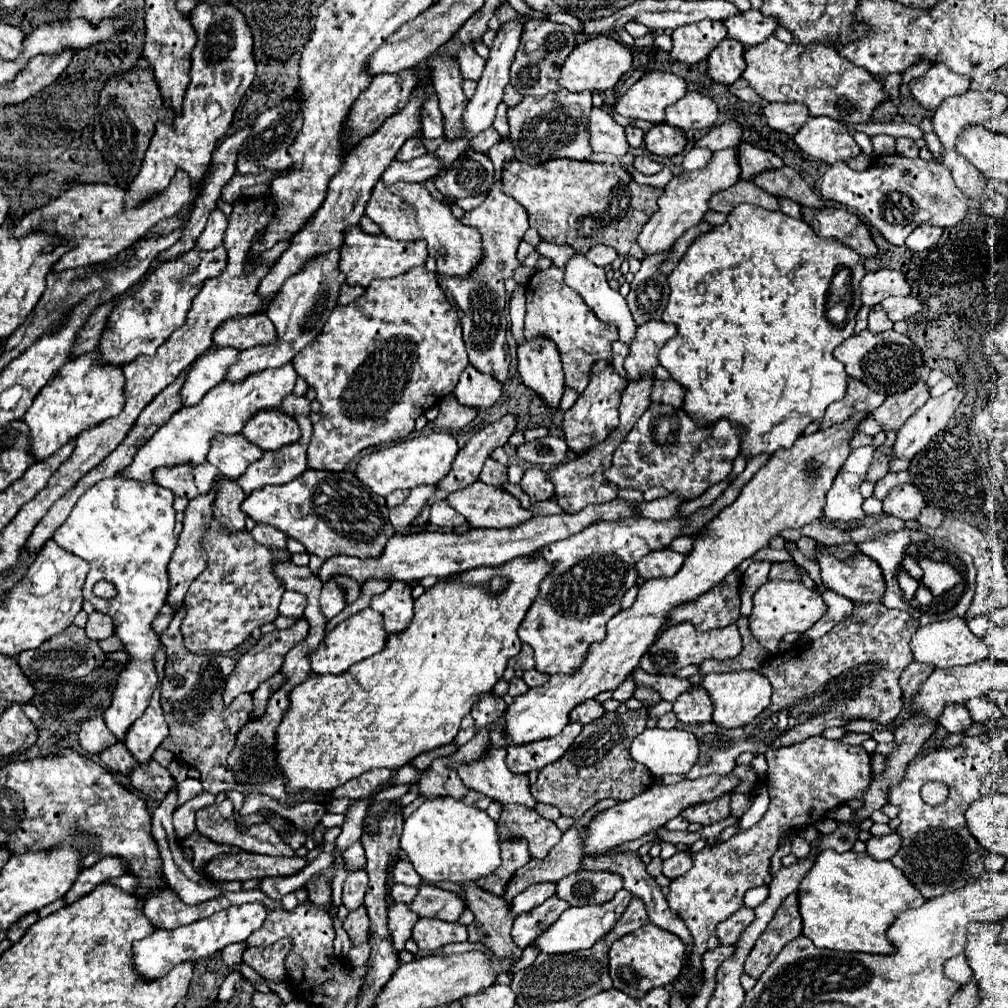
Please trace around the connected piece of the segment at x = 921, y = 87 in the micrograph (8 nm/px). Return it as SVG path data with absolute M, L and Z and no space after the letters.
M933 64L921 78L909 82L911 96L925 108L935 110L947 96L969 90L969 76L951 72L945 64Z

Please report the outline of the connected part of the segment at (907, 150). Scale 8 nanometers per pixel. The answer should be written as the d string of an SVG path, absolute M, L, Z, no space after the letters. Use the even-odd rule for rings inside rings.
M897 138L897 154L903 154L907 158L917 158L919 148L915 146L915 142L911 138Z

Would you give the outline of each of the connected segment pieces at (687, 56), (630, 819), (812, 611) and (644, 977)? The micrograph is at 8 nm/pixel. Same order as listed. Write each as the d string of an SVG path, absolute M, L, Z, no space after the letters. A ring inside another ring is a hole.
M701 20L677 28L673 34L671 56L685 64L697 64L709 58L709 52L725 38L725 24L715 20Z
M727 774L727 776L705 776L705 778L697 778L697 780L681 780L677 784L669 784L669 786L651 786L647 792L643 792L641 796L635 796L631 800L623 800L607 810L601 810L599 814L595 814L595 818L591 818L589 826L585 828L585 834L581 838L581 850L583 854L593 854L593 852L609 852L611 848L617 848L625 842L637 840L643 834L651 832L653 828L663 826L667 820L671 820L673 816L679 816L679 812L687 806L699 804L699 802L707 802L713 800L725 792L731 792L737 786L737 778Z
M769 580L753 594L753 612L749 616L749 630L757 642L767 648L771 654L777 650L779 640L789 632L809 630L823 614L827 606L815 590L809 590L799 580Z
M651 922L615 940L609 950L613 986L633 998L645 996L655 986L673 984L673 980L677 980L677 976L681 974L683 966L685 966L685 944L681 944L681 940L677 940L677 936L673 936L671 932L665 932L663 928L657 928Z

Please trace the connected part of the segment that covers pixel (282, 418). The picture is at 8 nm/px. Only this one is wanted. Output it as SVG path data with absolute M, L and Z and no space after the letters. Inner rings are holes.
M279 410L257 412L245 422L241 434L263 450L277 450L285 444L295 442L301 436L299 426Z

